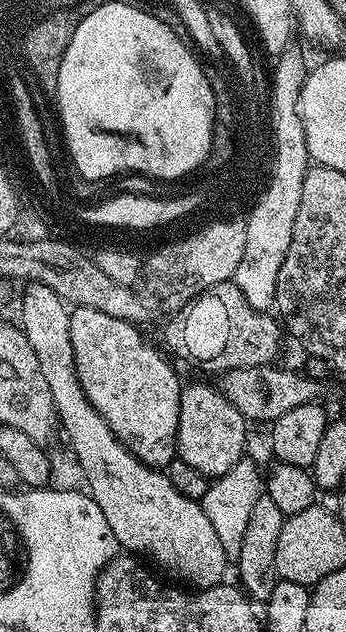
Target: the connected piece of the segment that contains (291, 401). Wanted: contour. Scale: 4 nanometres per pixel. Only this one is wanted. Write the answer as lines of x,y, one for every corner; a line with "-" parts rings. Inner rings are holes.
274,364
258,365
257,367
241,367
230,369
228,373
222,374
221,388
223,394
241,411
241,415
248,422
264,421
270,423
276,421
285,411
293,411
293,407
301,407
310,401
318,402
319,396
325,387
323,381
314,381
304,376
302,372
294,373
291,369
275,369

